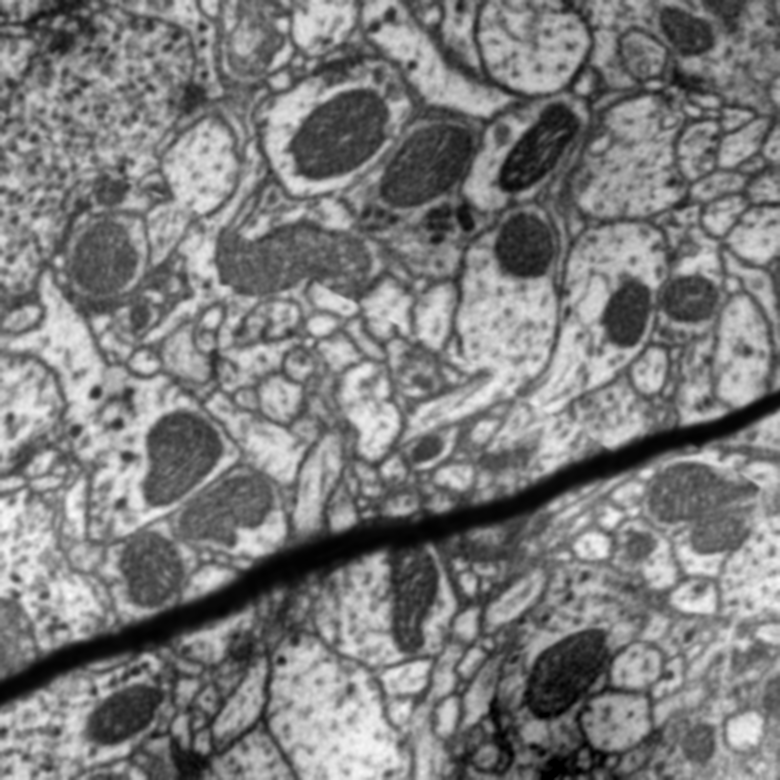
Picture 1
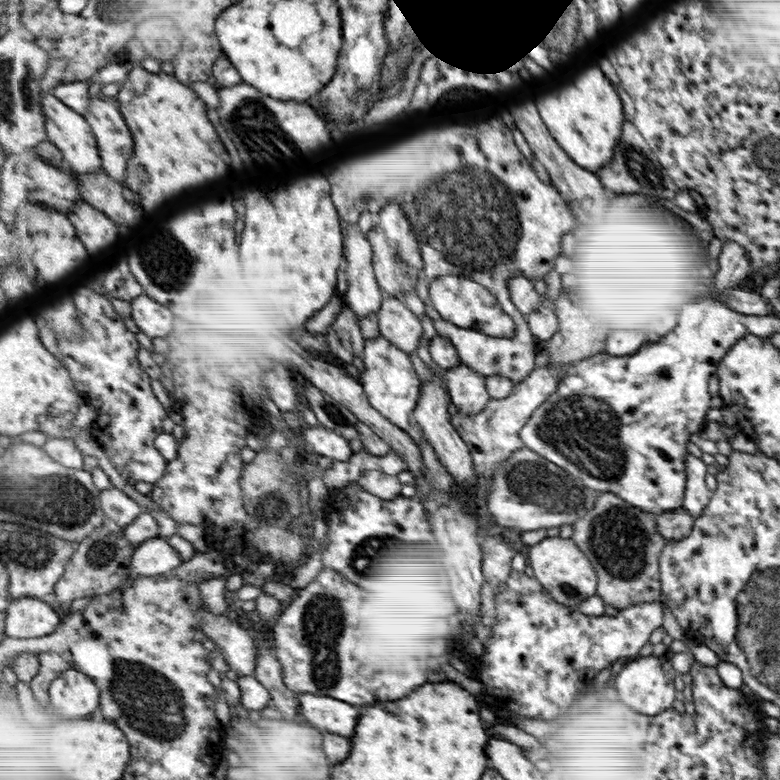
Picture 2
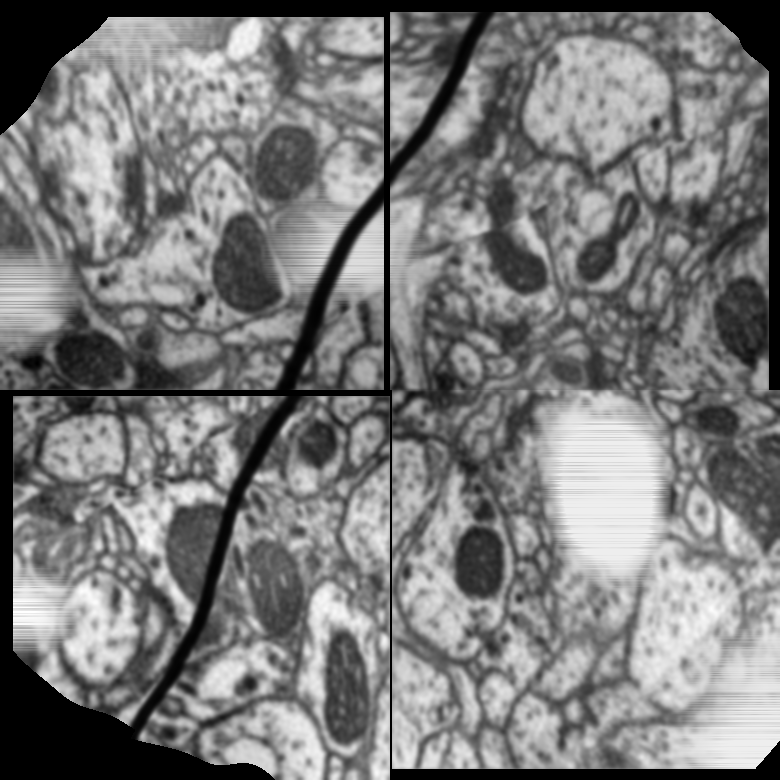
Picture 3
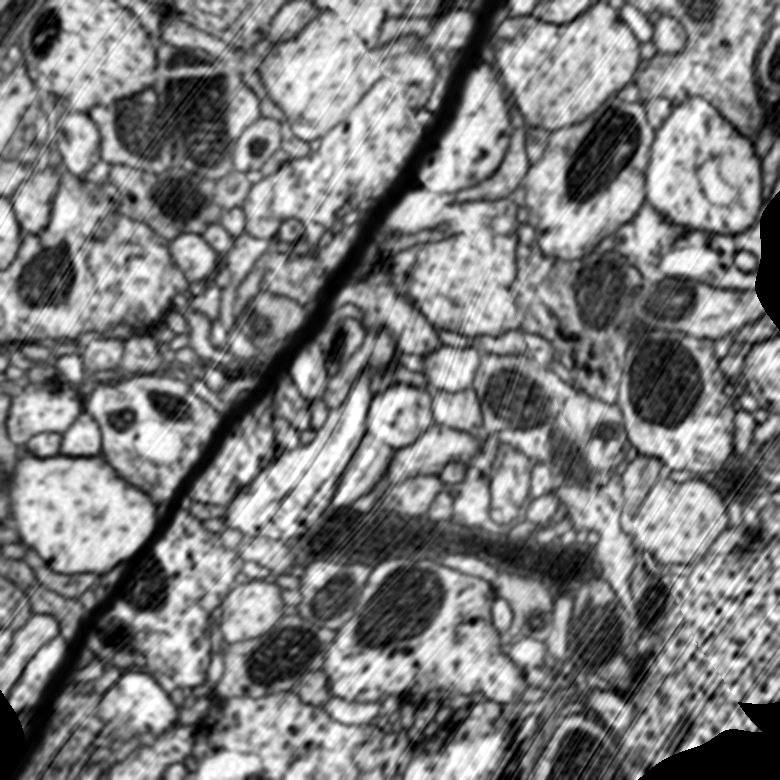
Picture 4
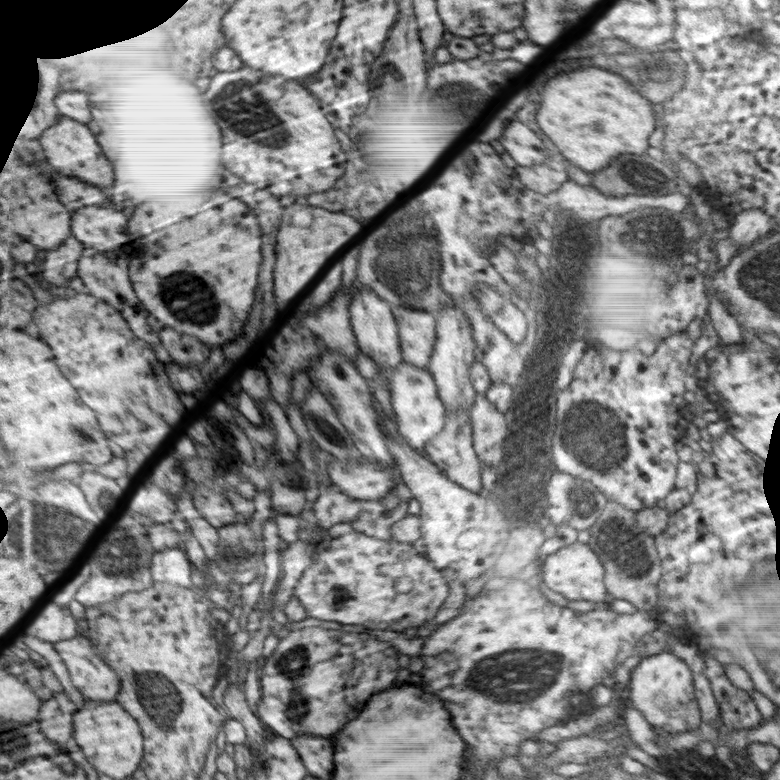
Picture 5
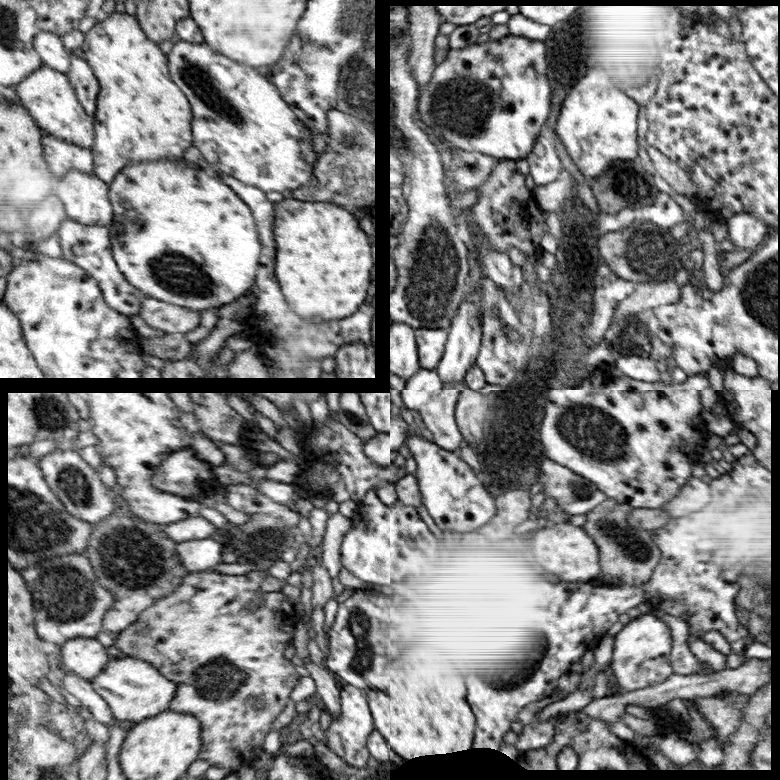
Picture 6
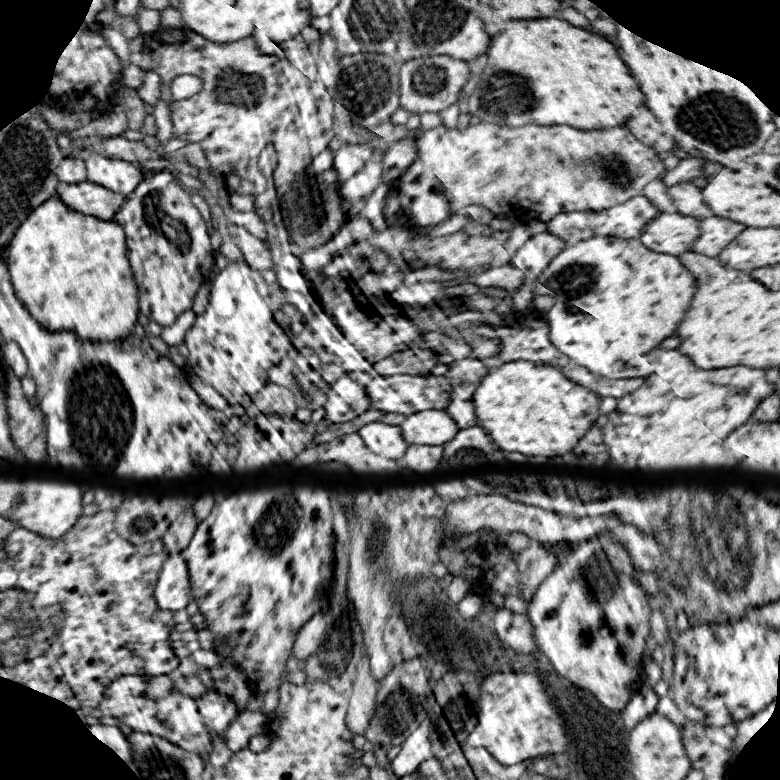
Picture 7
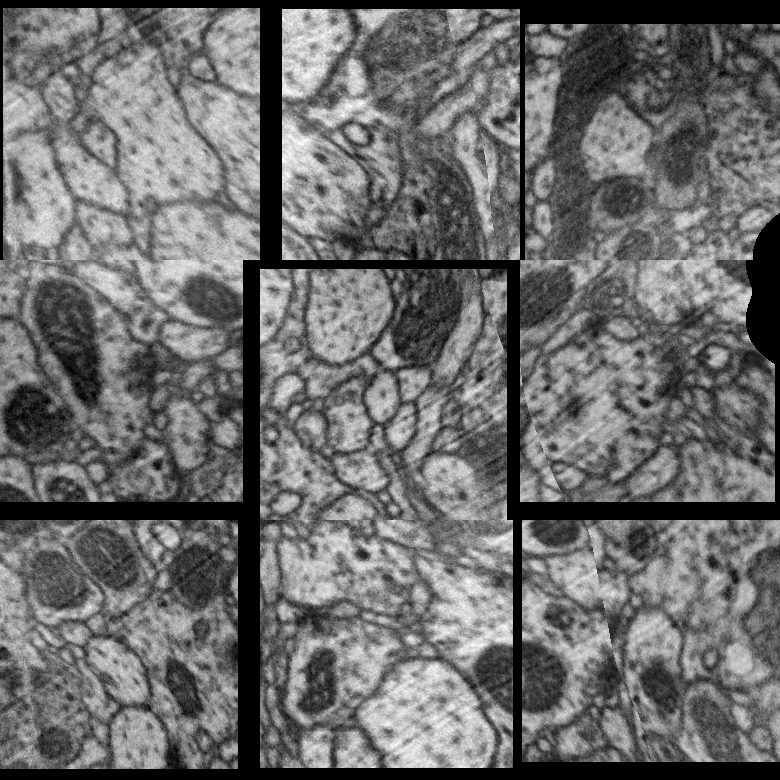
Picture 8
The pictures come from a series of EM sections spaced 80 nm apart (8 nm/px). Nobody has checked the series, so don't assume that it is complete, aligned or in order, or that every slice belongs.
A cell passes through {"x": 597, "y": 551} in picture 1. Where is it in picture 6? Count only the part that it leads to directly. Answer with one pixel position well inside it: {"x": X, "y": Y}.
{"x": 202, "y": 555}

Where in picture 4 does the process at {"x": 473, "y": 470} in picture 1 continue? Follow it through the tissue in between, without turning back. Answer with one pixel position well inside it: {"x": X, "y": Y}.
{"x": 309, "y": 373}

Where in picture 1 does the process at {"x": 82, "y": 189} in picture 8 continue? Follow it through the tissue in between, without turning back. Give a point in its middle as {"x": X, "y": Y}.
{"x": 736, "y": 146}

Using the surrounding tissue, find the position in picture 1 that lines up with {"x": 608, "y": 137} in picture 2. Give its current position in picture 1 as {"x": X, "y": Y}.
{"x": 174, "y": 187}

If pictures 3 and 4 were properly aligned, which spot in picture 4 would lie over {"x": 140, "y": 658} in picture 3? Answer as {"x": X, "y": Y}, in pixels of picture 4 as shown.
{"x": 763, "y": 337}

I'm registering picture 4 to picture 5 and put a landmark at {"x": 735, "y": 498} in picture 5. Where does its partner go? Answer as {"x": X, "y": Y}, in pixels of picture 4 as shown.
{"x": 347, "y": 766}

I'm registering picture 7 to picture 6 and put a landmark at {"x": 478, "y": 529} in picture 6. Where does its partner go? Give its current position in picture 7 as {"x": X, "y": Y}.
{"x": 231, "y": 453}

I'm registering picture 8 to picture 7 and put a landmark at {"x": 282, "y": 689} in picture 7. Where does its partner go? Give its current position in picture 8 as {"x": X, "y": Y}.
{"x": 659, "y": 323}

